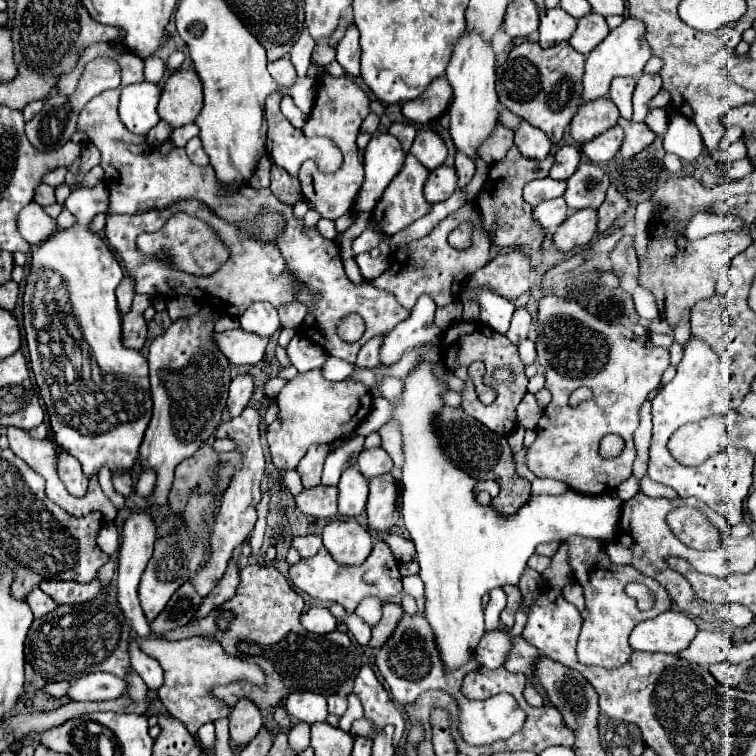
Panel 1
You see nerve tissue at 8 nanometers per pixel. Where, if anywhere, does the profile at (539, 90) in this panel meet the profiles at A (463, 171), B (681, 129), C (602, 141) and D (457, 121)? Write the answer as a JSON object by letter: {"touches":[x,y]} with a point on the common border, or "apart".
{"A":"apart","B":"apart","C":"apart","D":{"touches":[494,85]}}

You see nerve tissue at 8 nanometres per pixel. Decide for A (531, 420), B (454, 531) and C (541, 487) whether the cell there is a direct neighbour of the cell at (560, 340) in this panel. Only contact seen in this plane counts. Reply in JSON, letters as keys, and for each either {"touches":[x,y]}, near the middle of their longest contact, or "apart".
{"A":{"touches":[539,418]},"B":{"touches":[588,493]},"C":{"touches":[554,479]}}

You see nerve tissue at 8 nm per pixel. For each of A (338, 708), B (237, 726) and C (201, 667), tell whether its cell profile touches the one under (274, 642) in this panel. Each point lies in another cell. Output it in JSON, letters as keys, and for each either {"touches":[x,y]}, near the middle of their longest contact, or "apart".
{"A":{"touches":[336,693]},"B":{"touches":[249,699]},"C":{"touches":[230,654]}}

